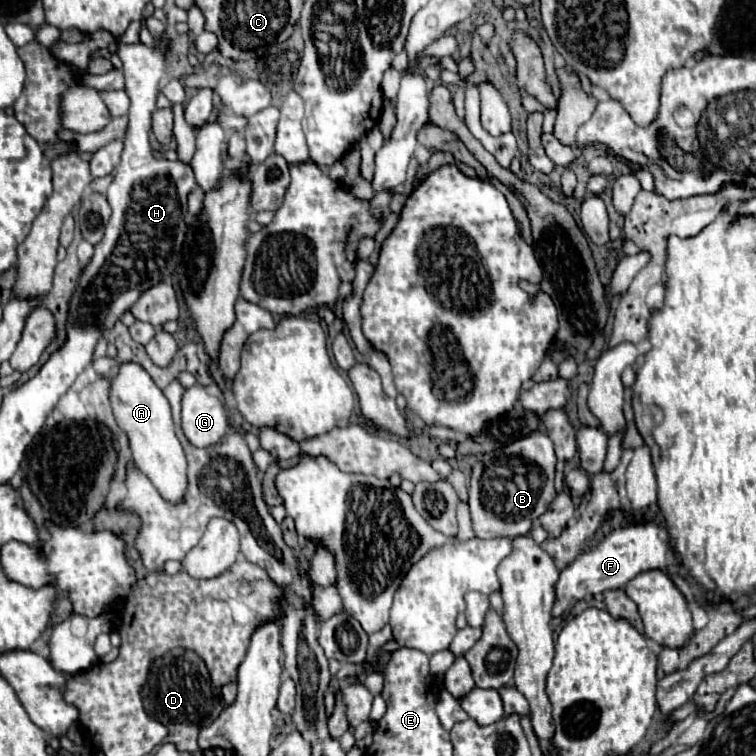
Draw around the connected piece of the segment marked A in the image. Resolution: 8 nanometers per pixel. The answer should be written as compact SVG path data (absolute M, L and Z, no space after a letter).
M125 363L119 367L111 381L111 407L119 427L129 435L135 467L149 477L165 501L181 503L187 493L187 459L175 435L169 401L141 365Z

